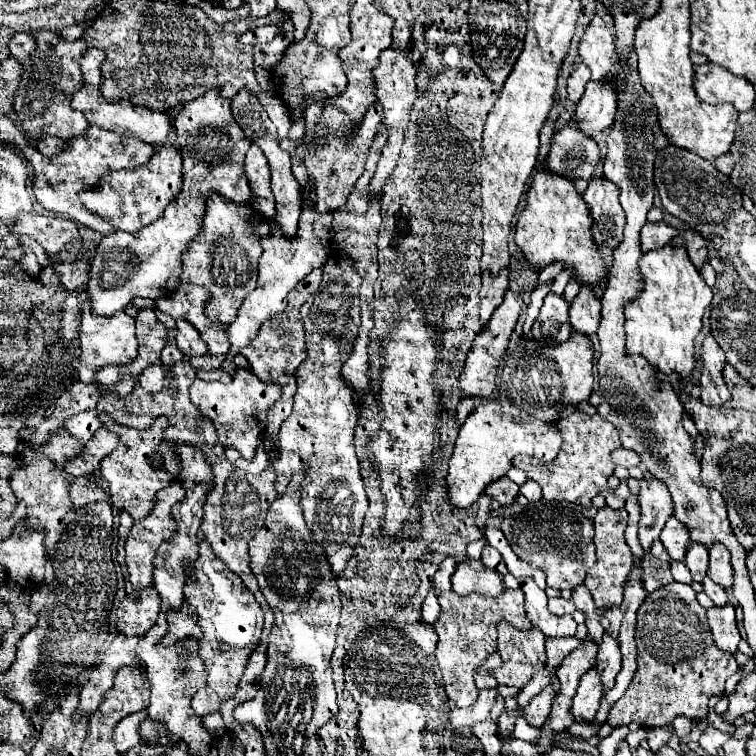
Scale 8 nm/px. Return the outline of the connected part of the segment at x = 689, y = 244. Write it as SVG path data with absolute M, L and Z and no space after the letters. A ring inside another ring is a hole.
M687 232L683 236L683 242L685 242L691 262L697 266L697 270L701 270L703 264L707 262L707 242L699 234L693 234L693 232Z

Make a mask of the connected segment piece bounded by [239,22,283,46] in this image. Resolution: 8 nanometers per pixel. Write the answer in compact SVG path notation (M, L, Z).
M279 22L279 24L271 24L271 26L261 26L261 28L247 30L245 34L239 36L239 42L241 42L241 44L251 44L251 46L271 42L271 40L275 38L275 34L277 34L277 30L279 30L281 24L283 24L283 22Z

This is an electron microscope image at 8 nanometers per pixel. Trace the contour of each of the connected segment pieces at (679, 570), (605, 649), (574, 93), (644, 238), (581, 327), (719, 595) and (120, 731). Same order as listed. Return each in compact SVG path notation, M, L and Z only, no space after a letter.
M671 562L671 572L673 572L673 578L677 582L683 582L683 584L691 584L691 572L689 568L683 564L683 562Z
M609 632L603 634L595 666L603 680L603 692L611 690L611 686L615 684L615 676L621 670L621 652L619 652L619 642Z
M579 62L579 66L571 72L571 76L569 76L569 86L567 86L569 98L571 98L573 102L581 100L583 90L585 90L585 86L587 86L587 82L589 82L589 80L591 80L589 68L587 68L583 62Z
M663 220L661 222L647 222L641 230L641 250L643 252L651 252L651 250L657 250L665 244L669 244L675 236L679 236L679 230L665 224Z
M583 286L579 290L579 294L569 306L569 318L575 332L587 334L587 336L597 332L599 320L601 320L601 302L593 288Z
M705 576L705 580L703 580L703 588L705 588L705 594L715 602L715 606L727 604L727 592L721 586L717 586L709 576Z
M135 712L125 716L113 730L113 742L119 754L125 754L135 742L139 742L139 724L147 718L147 712Z

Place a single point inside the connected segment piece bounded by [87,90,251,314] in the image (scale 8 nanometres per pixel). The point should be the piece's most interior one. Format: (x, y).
(147, 264)

